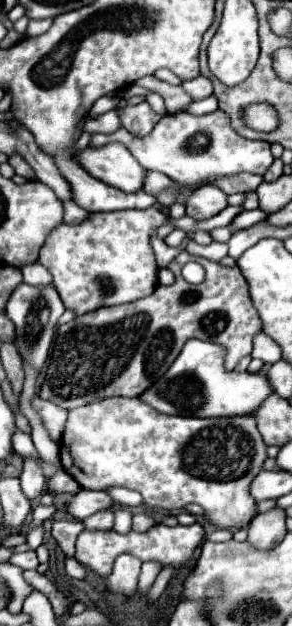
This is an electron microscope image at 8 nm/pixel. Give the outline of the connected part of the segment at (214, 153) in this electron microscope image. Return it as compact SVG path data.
M217 110L207 116L191 116L191 114L167 114L163 120L155 126L155 130L145 136L133 136L125 128L113 132L113 134L93 134L89 148L99 148L111 142L123 144L137 162L147 168L161 174L167 174L177 184L191 184L201 186L205 180L221 178L221 176L233 176L239 172L251 172L251 174L265 174L267 166L271 166L273 156L267 142L261 140L247 140L239 136L231 124L229 116L223 110Z

